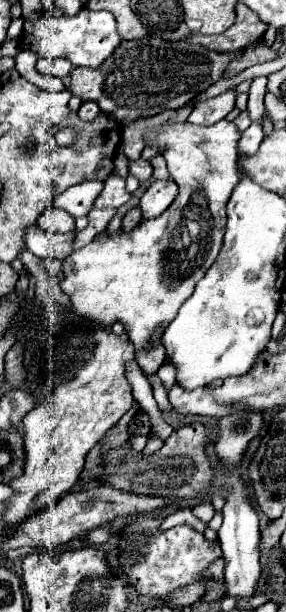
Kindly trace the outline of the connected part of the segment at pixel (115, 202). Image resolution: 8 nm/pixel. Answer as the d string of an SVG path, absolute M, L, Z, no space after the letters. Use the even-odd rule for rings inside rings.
M114 174L108 180L104 180L104 188L98 194L98 198L94 200L92 208L120 208L130 198L132 198L132 194L126 192L124 178L120 178L120 176Z

